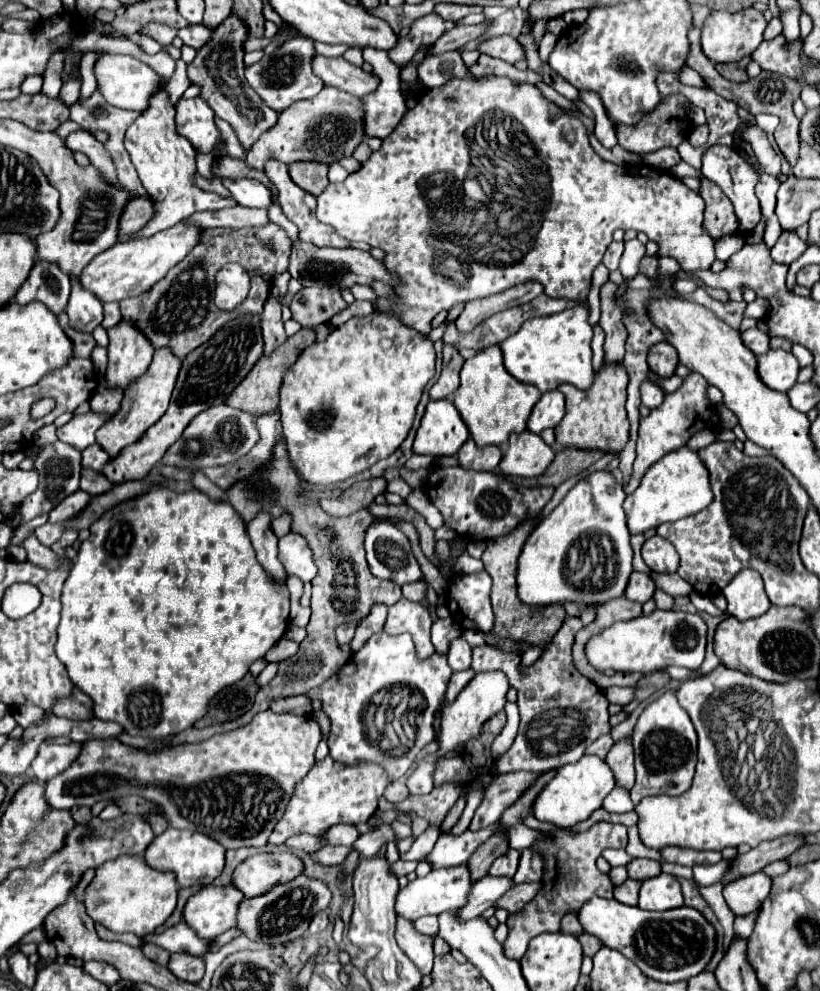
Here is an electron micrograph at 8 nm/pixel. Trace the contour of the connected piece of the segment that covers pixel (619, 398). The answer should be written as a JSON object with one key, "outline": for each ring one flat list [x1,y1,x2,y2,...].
{"outline":[[603,362,601,368,595,372,593,386,589,390,573,388,571,384,561,384,559,390,565,396,565,416,555,426,555,438,557,448,575,446,575,448,597,448,605,452,619,452,623,444,627,444,629,436,629,420,625,412,625,400,627,400,627,370,623,362,607,364]]}

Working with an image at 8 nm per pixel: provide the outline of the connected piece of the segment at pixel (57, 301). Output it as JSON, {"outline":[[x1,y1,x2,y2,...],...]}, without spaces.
{"outline":[[37,260,29,272,29,278,23,282,19,292,15,294,15,300,19,304,39,300,51,312,59,314,67,308,69,290,71,290,69,276,65,272,61,272,61,268,57,264]]}

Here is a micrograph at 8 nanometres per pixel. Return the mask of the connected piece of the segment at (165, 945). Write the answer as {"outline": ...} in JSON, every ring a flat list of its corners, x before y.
{"outline":[[179,922,161,934,147,934,143,940,145,944,155,944,167,952,187,952,193,956,201,956,209,950,209,942,195,936,195,932,187,928,185,922]]}

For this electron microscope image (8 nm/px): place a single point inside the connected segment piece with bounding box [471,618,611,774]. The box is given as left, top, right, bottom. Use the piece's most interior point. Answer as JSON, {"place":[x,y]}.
{"place":[557,703]}

